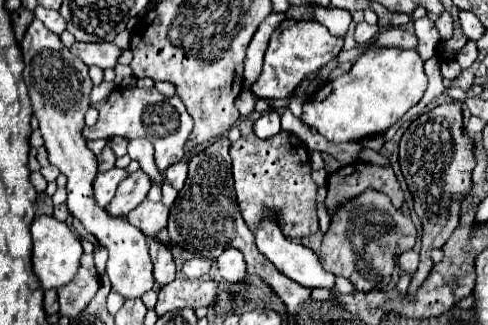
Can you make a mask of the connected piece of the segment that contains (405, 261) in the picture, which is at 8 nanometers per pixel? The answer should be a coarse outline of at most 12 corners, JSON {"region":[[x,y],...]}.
{"region":[[415,249],[401,253],[397,259],[401,275],[413,277],[419,265]]}

